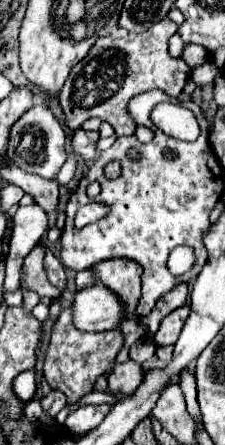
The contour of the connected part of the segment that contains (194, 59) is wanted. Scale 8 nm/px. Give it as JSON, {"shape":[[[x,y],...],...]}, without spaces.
{"shape":[[[185,45],[181,59],[183,59],[191,69],[195,69],[195,67],[199,67],[199,65],[203,65],[203,63],[207,61],[207,51],[205,51],[201,45]]]}

